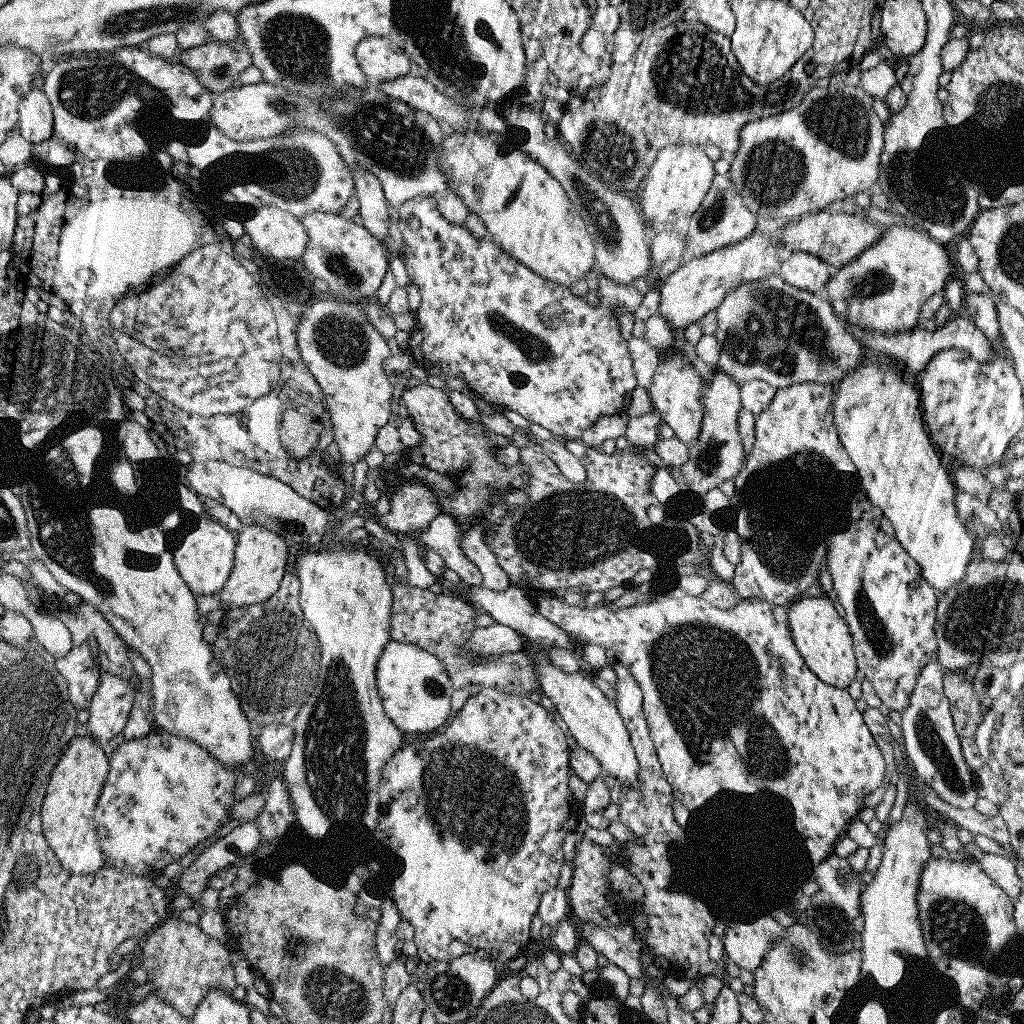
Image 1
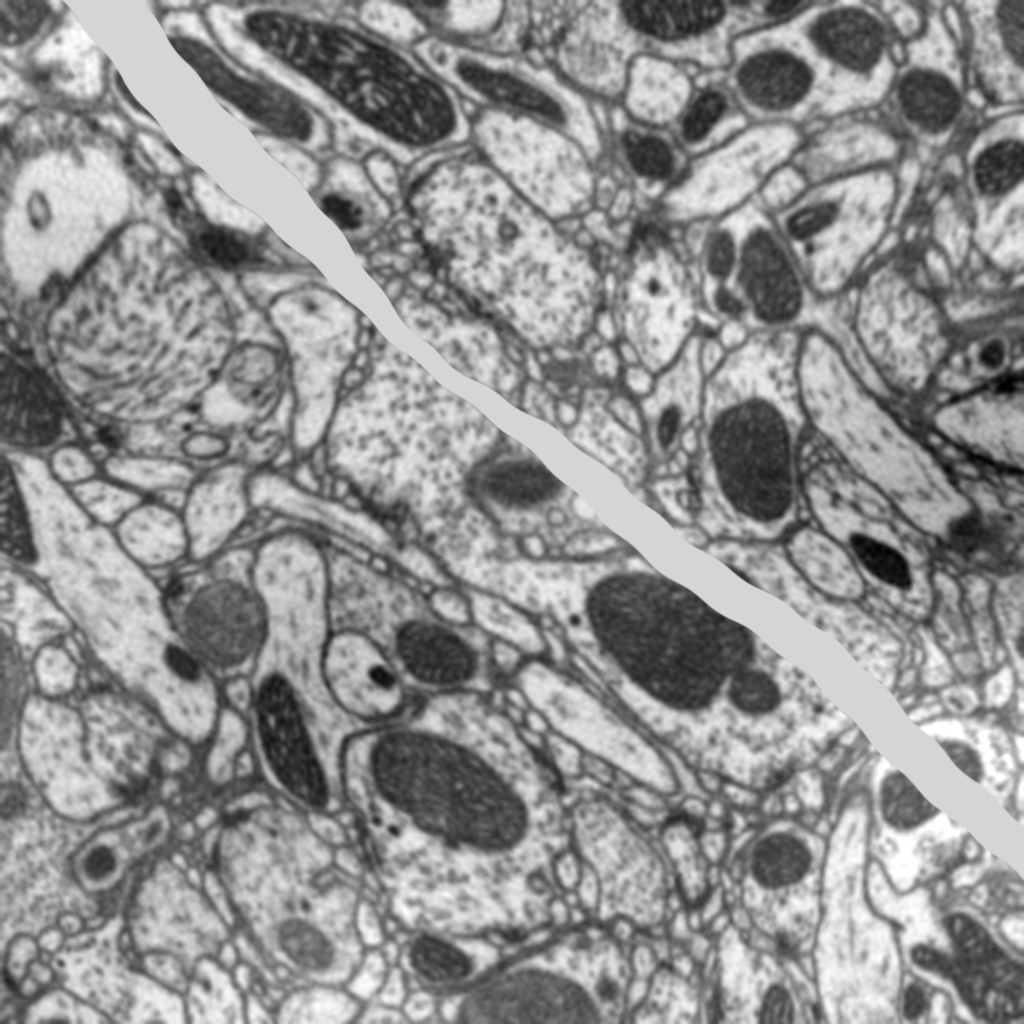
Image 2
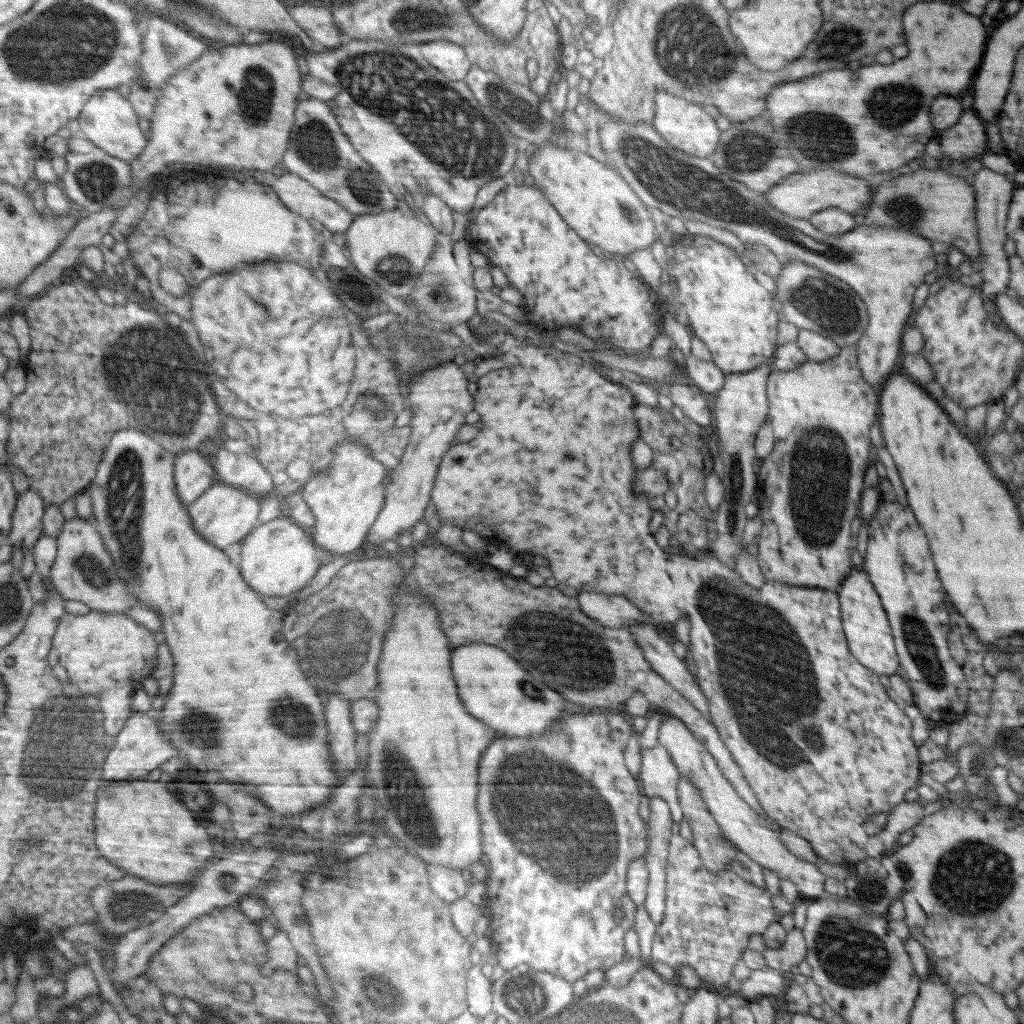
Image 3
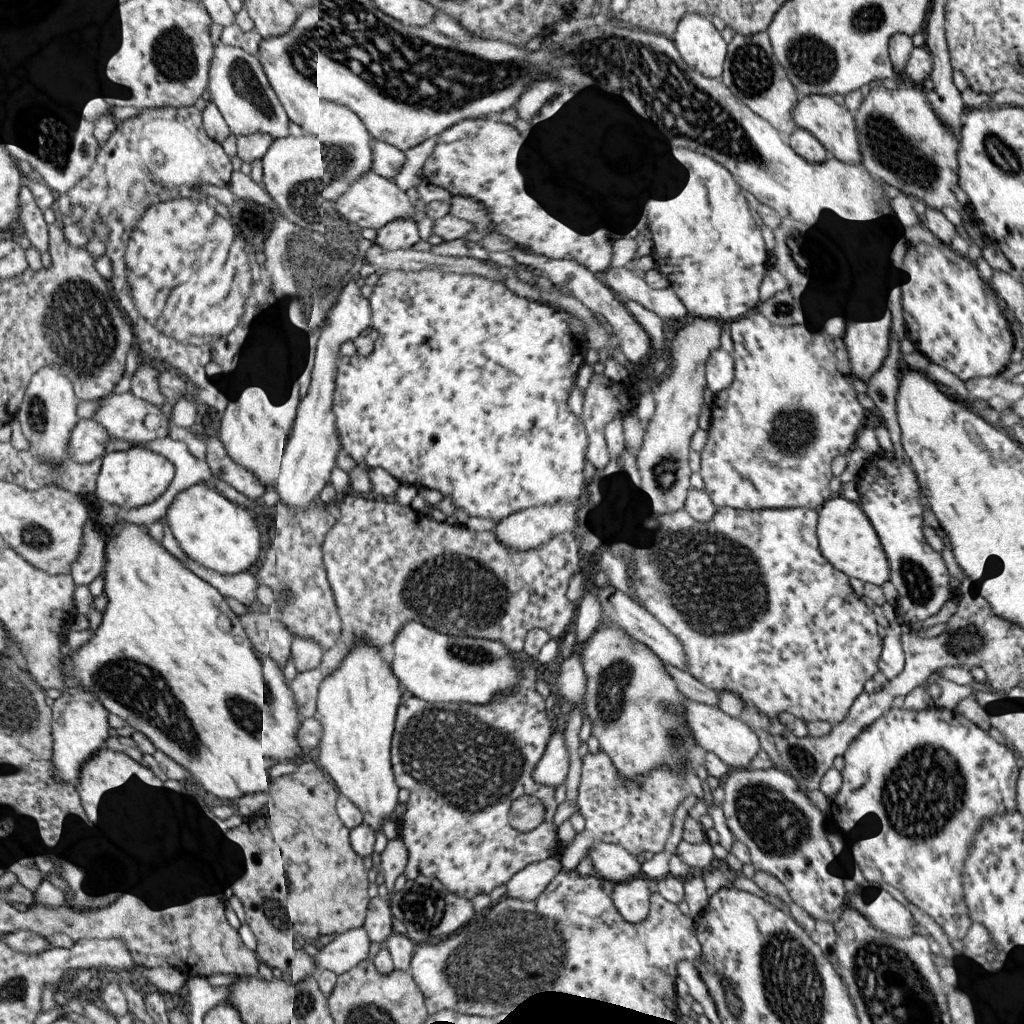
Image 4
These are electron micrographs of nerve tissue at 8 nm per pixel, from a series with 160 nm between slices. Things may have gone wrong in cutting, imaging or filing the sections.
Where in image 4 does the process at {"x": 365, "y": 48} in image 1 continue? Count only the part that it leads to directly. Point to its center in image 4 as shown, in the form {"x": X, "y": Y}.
{"x": 401, "y": 6}

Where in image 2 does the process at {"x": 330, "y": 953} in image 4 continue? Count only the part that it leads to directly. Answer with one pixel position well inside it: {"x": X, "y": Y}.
{"x": 363, "y": 986}

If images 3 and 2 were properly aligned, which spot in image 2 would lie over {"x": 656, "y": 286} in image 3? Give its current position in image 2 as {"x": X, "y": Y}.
{"x": 596, "y": 272}

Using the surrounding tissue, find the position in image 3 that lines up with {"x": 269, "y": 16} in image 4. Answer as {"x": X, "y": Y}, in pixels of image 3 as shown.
{"x": 332, "y": 41}

